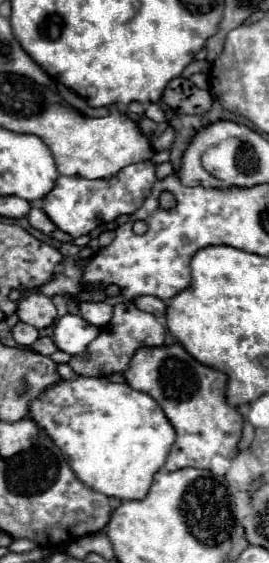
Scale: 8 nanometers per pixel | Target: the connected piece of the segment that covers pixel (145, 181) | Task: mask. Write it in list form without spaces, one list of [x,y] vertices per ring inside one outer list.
[[[151,161],[123,167],[109,179],[85,179],[81,175],[59,177],[55,189],[43,199],[43,211],[51,217],[57,229],[71,237],[89,235],[97,225],[111,223],[119,215],[135,213],[155,183],[155,165]]]

